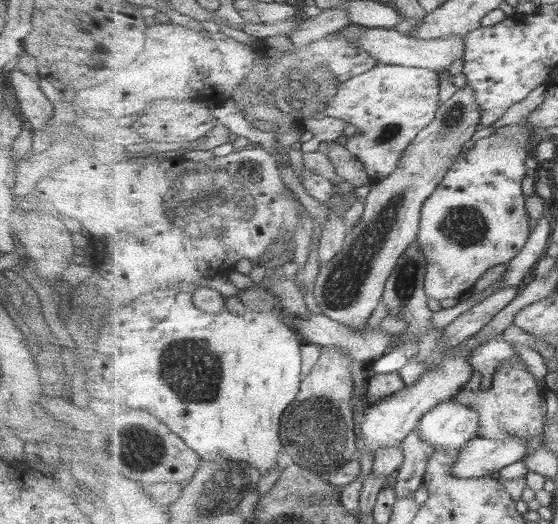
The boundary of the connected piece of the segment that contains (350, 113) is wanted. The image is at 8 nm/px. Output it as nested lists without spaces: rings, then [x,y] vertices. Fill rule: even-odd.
[[[380,63],[363,75],[341,83],[335,97],[327,102],[325,116],[339,118],[359,128],[355,136],[341,141],[365,164],[373,180],[382,181],[398,170],[406,149],[435,120],[442,106],[439,88],[439,73],[431,69]]]

